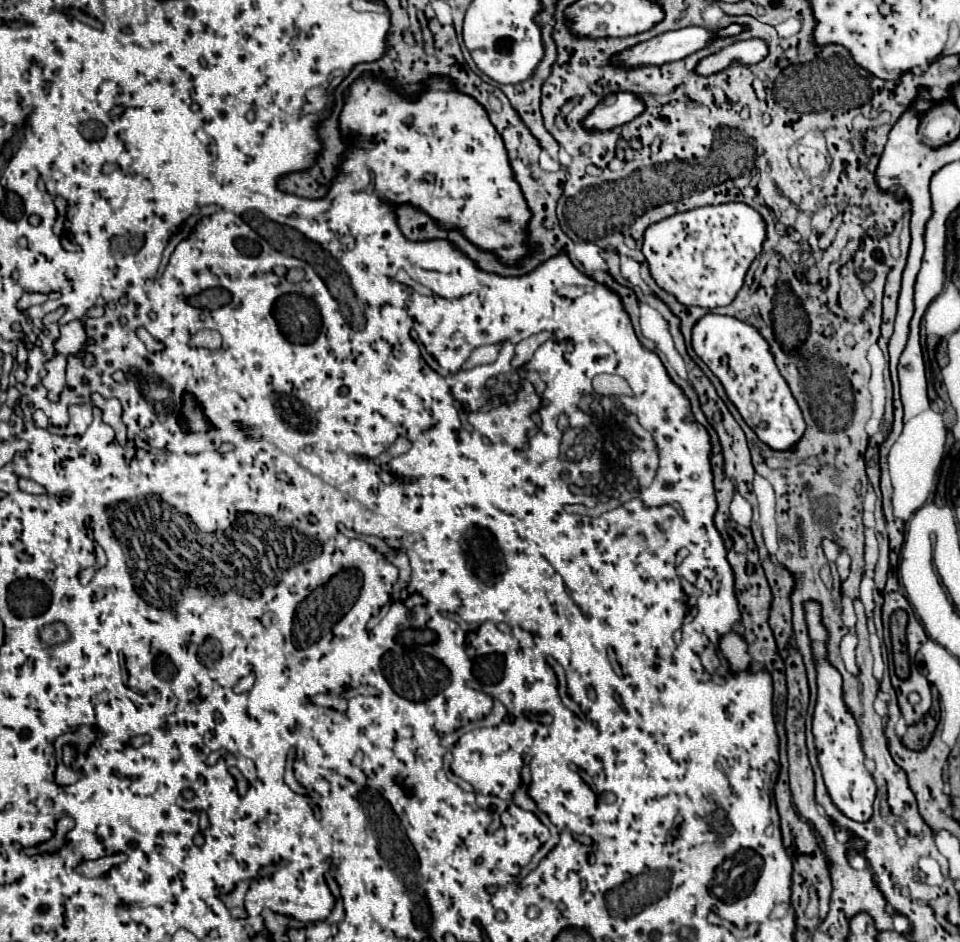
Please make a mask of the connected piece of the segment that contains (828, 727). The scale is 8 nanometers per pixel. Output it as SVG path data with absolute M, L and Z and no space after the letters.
M805 603L805 617L809 625L809 635L813 641L813 653L817 663L817 705L813 713L813 735L817 745L817 757L823 771L823 779L827 785L827 791L833 799L833 803L851 819L855 821L867 821L873 811L873 799L875 799L875 781L871 773L863 765L863 751L859 743L859 729L853 719L853 715L845 709L841 699L841 675L825 661L825 643L827 643L827 631L821 625L821 609L817 603Z

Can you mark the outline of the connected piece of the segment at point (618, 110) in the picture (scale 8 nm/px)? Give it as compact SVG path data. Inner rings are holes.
M631 93L607 95L599 105L581 121L585 131L611 131L629 123L643 111L643 101Z

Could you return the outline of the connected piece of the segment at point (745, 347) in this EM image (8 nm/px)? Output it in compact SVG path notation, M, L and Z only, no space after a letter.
M707 313L691 331L691 345L701 361L713 371L713 375L725 387L727 397L741 413L743 421L757 433L757 437L771 449L791 449L805 431L805 421L795 403L789 385L781 377L773 355L769 353L767 341L759 331L735 317Z

